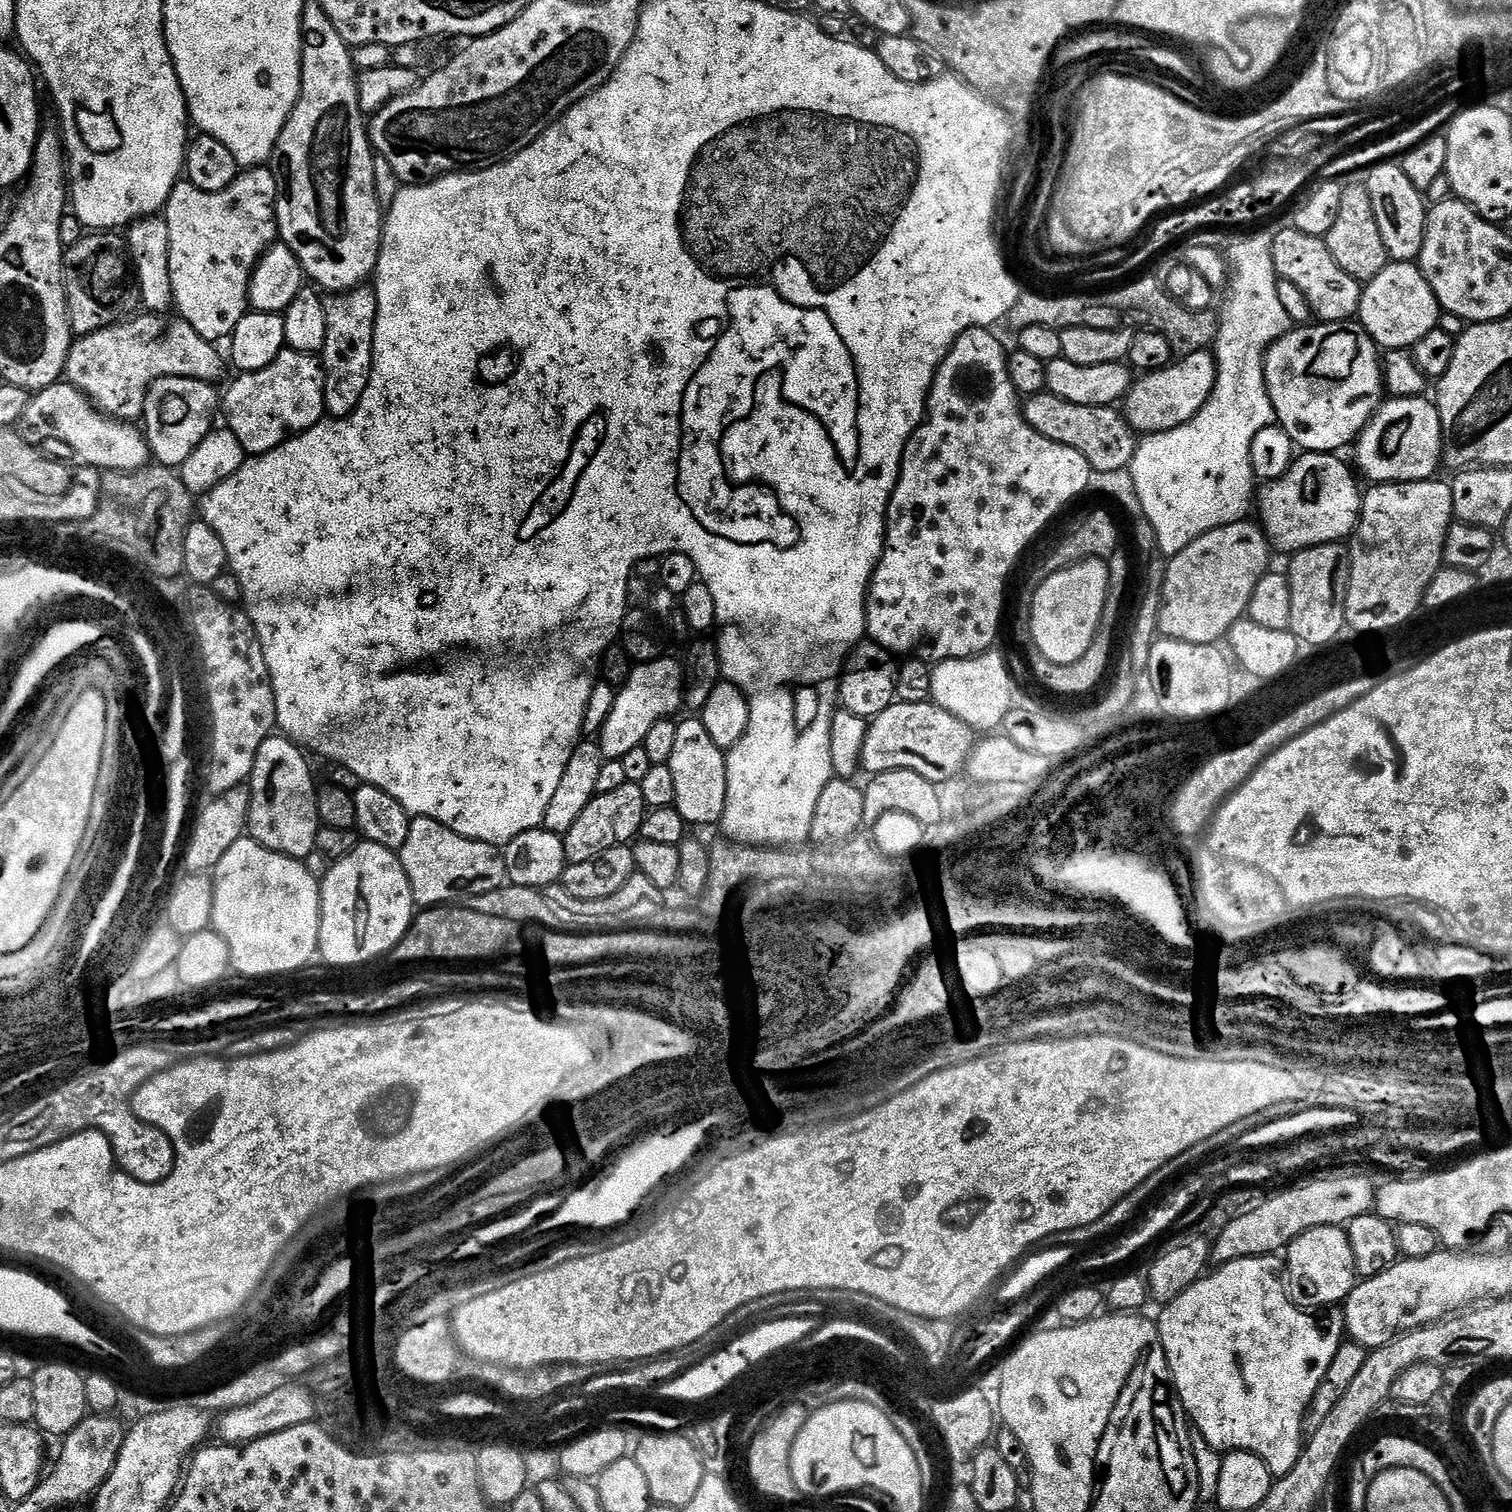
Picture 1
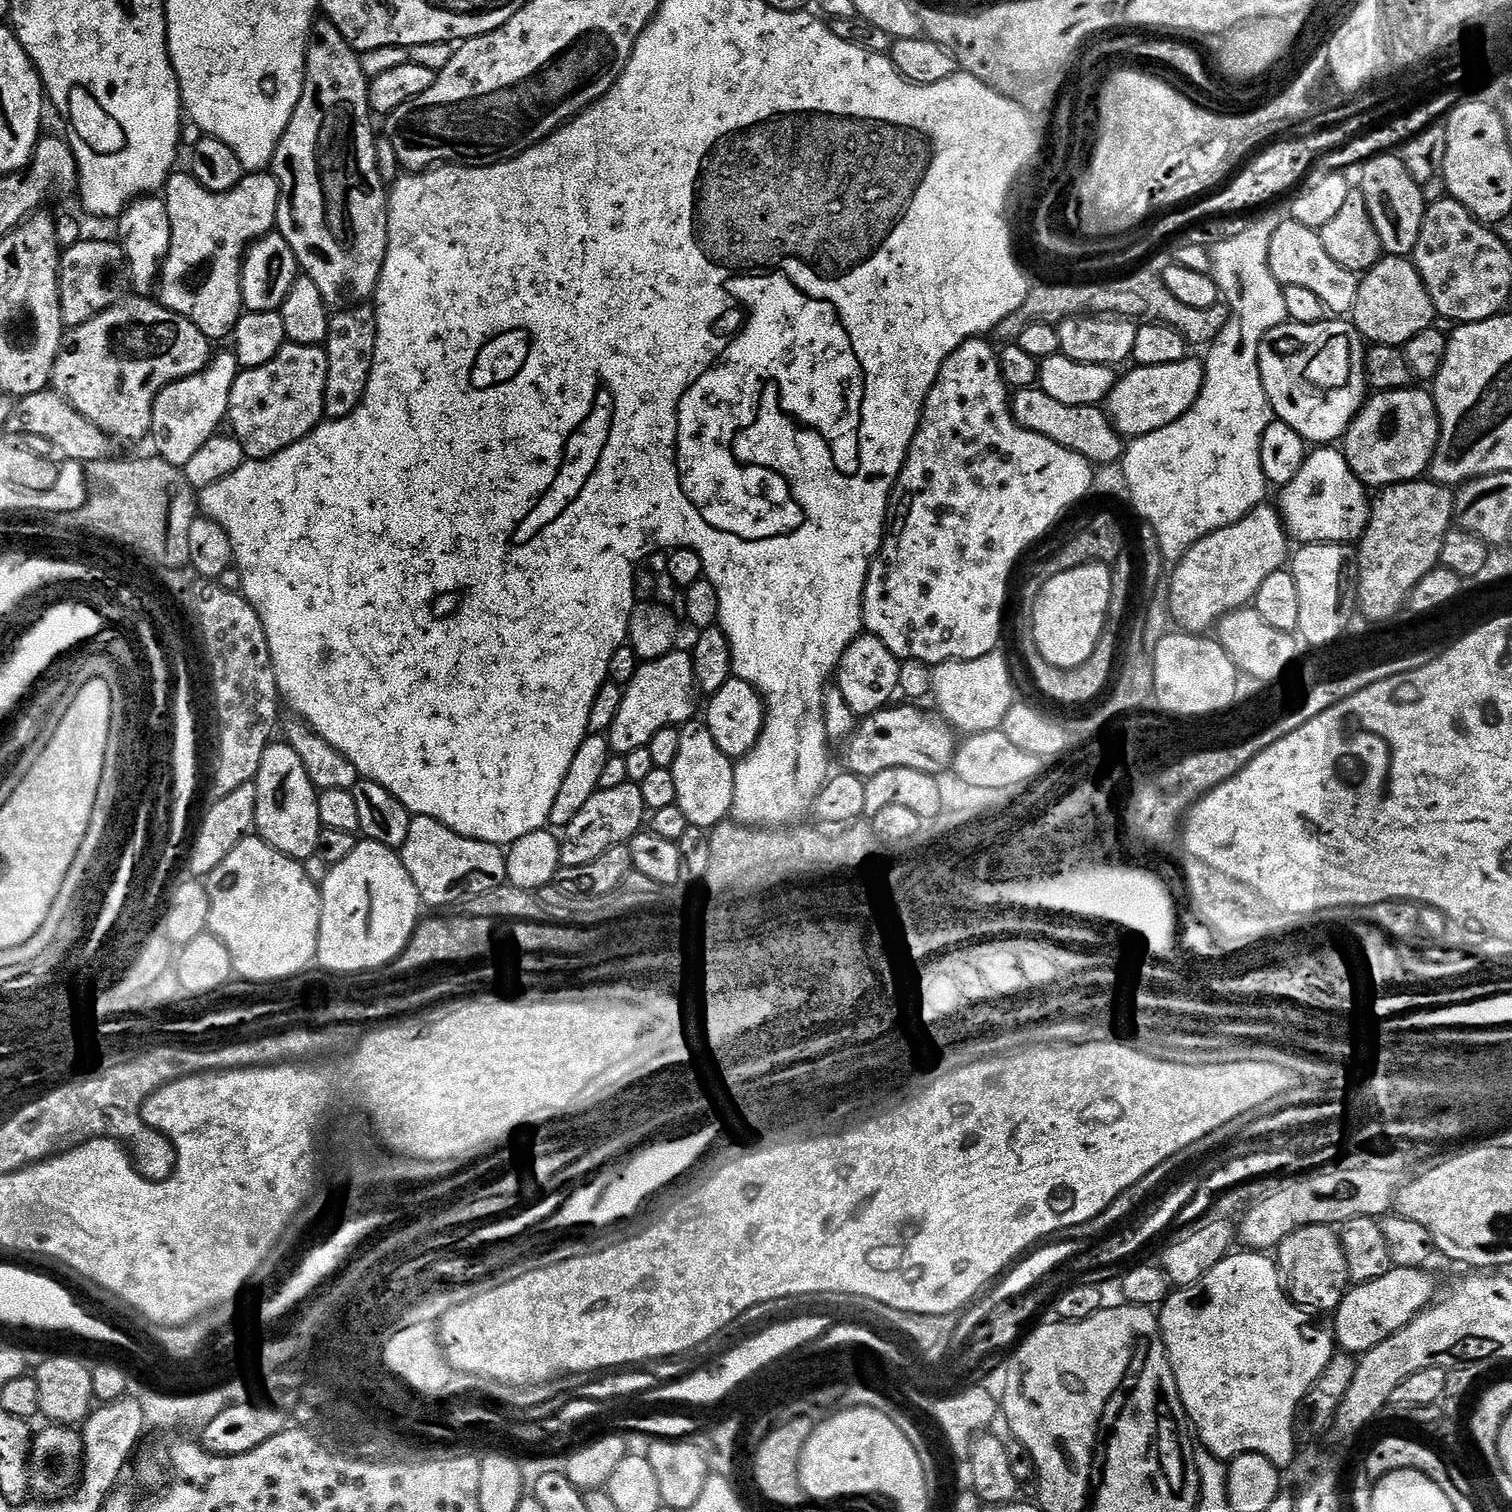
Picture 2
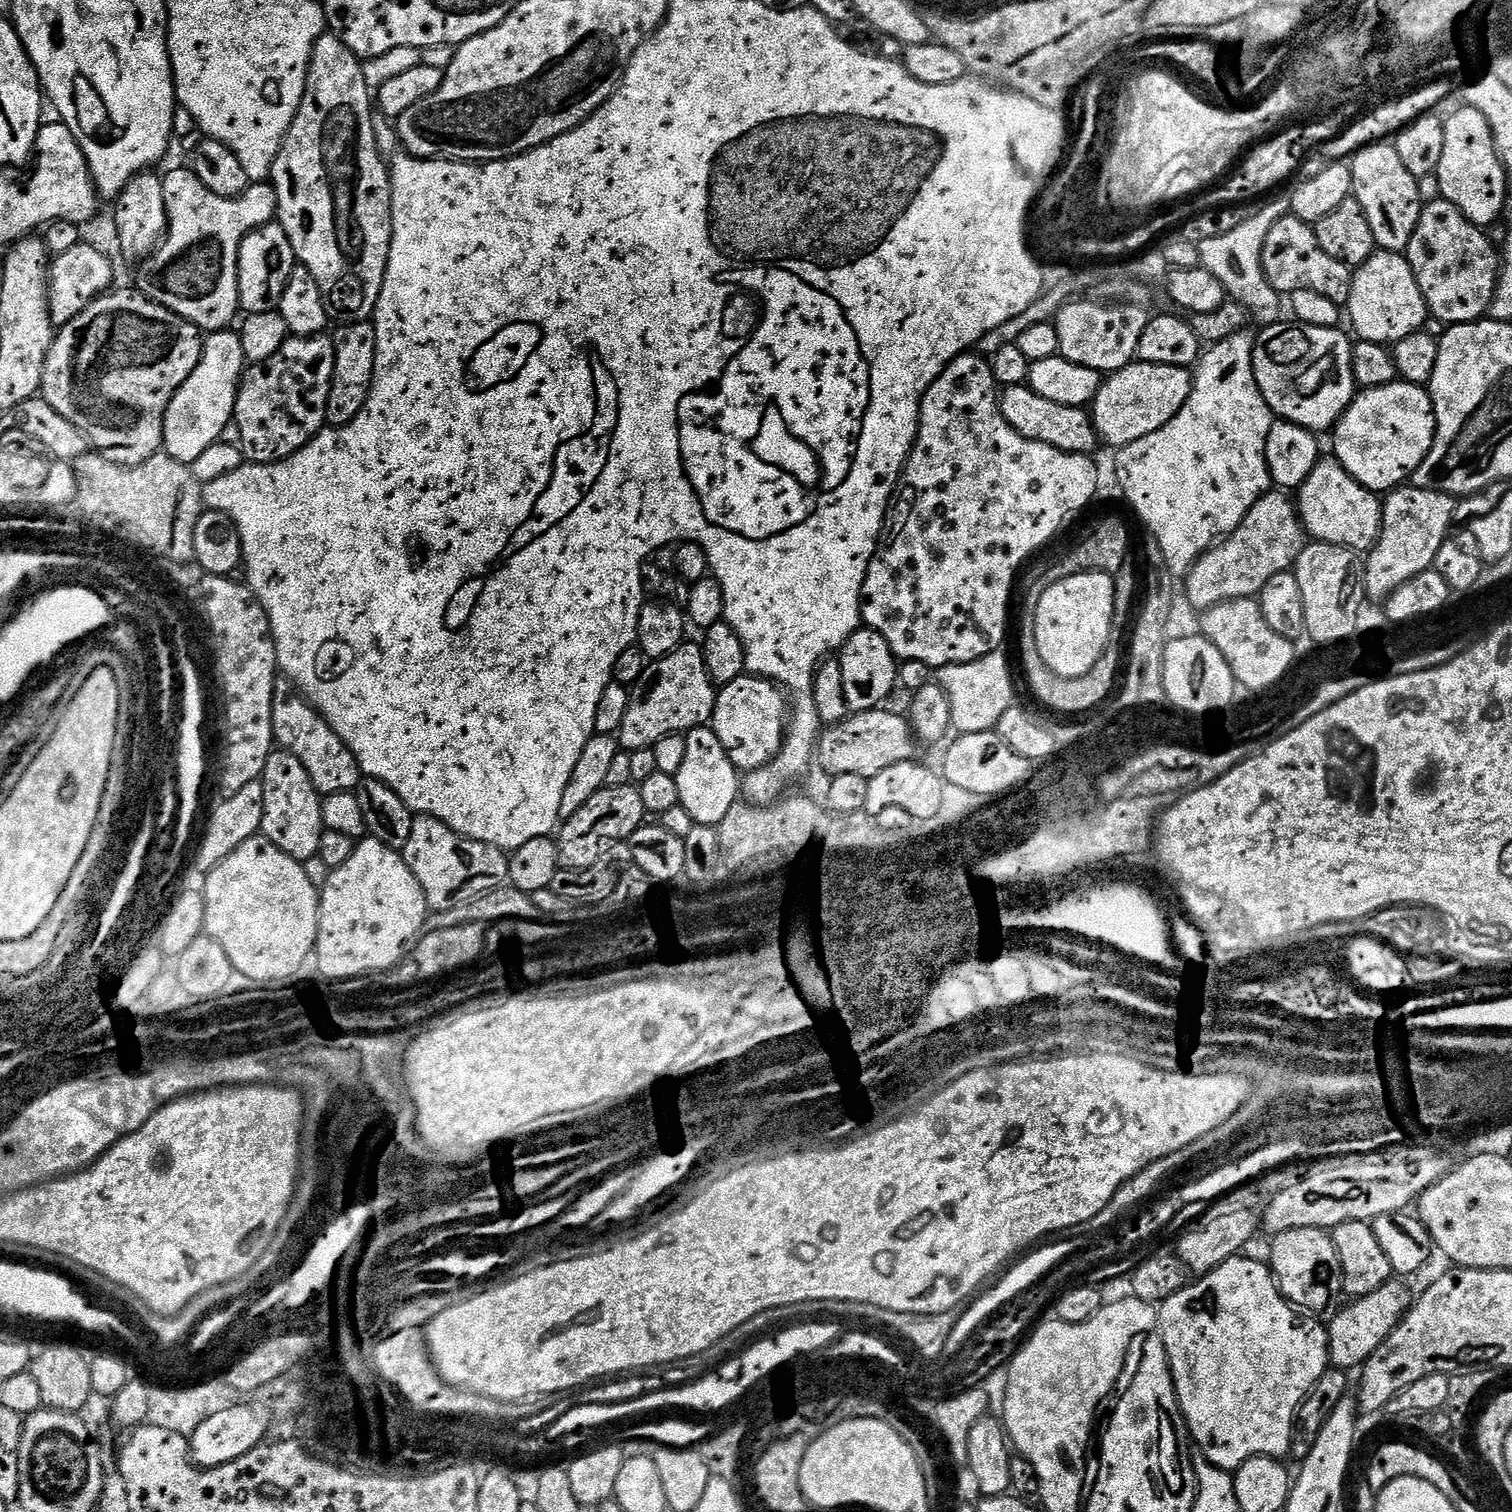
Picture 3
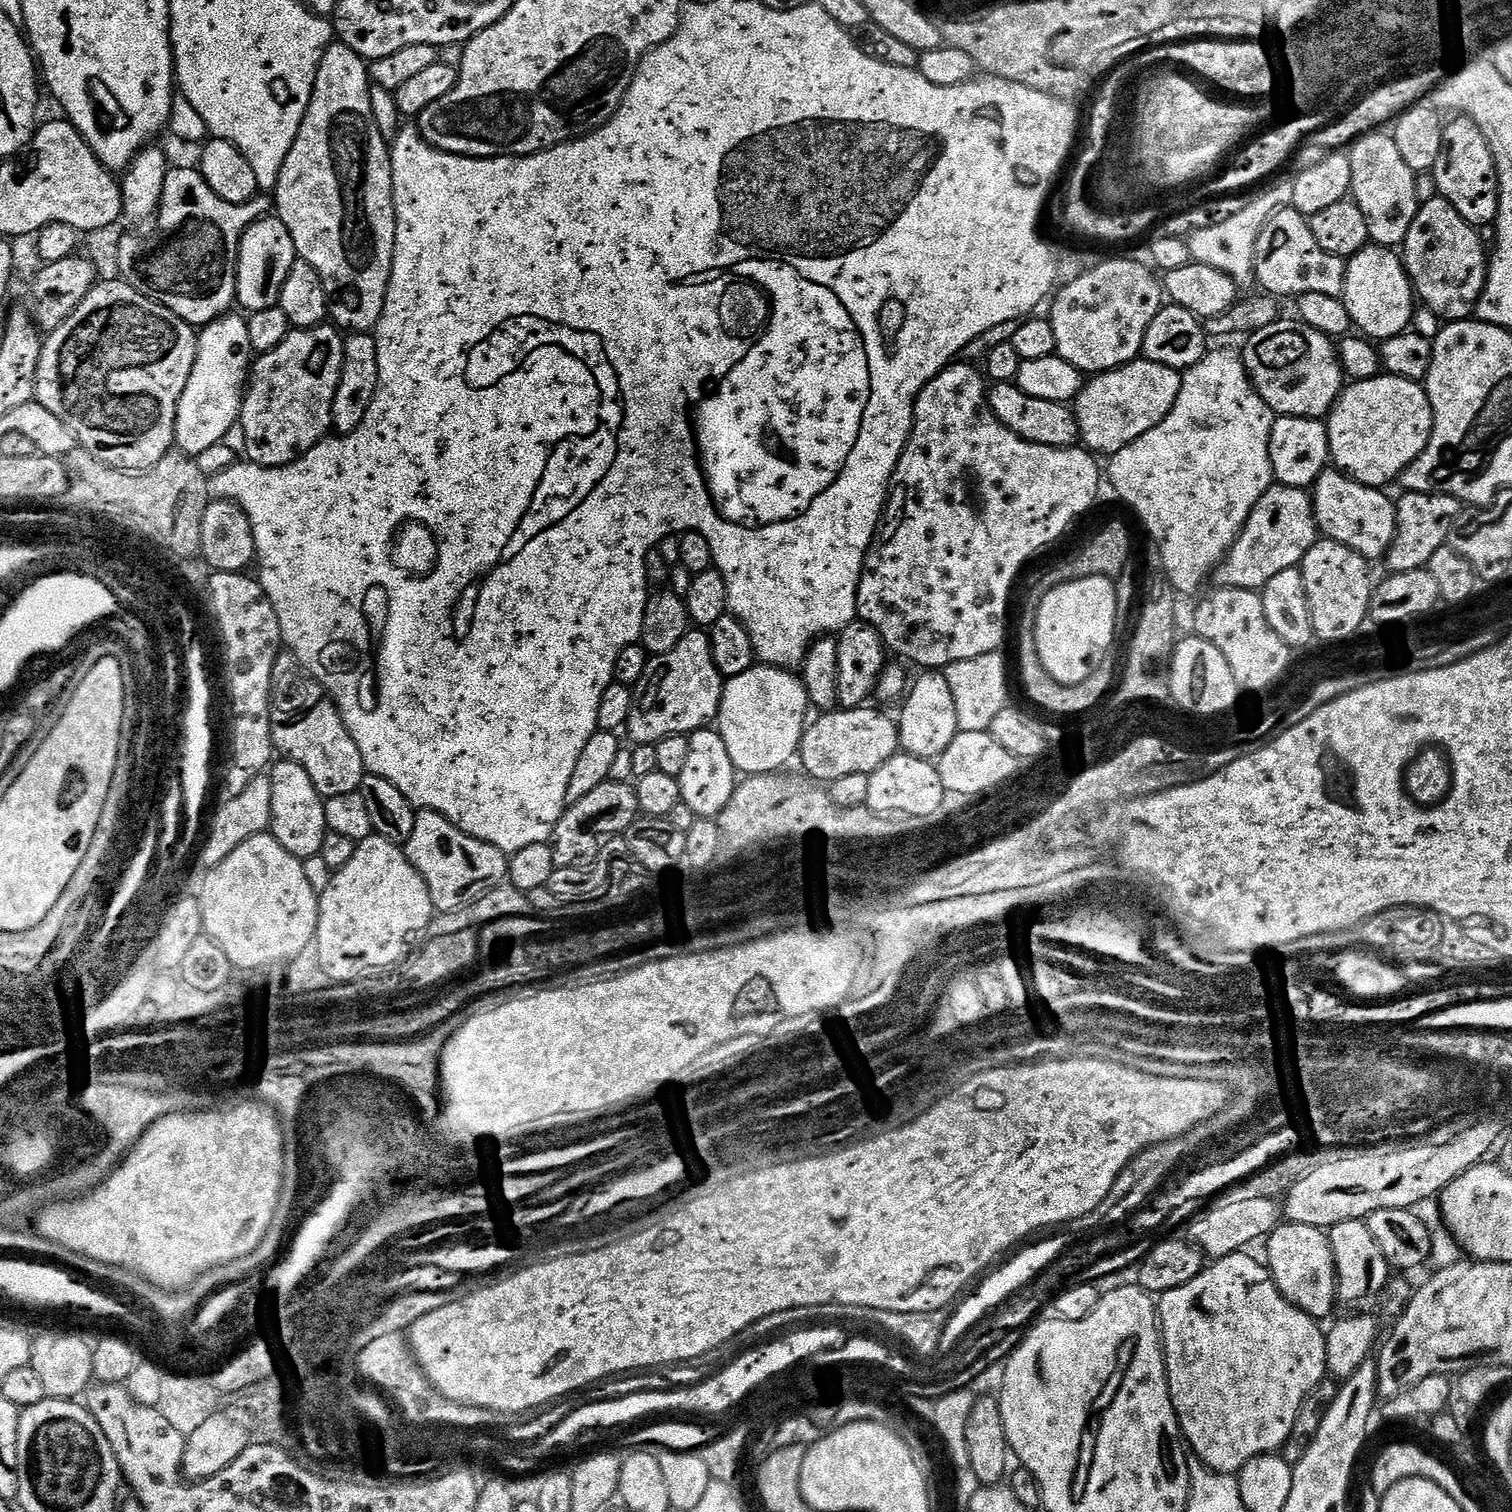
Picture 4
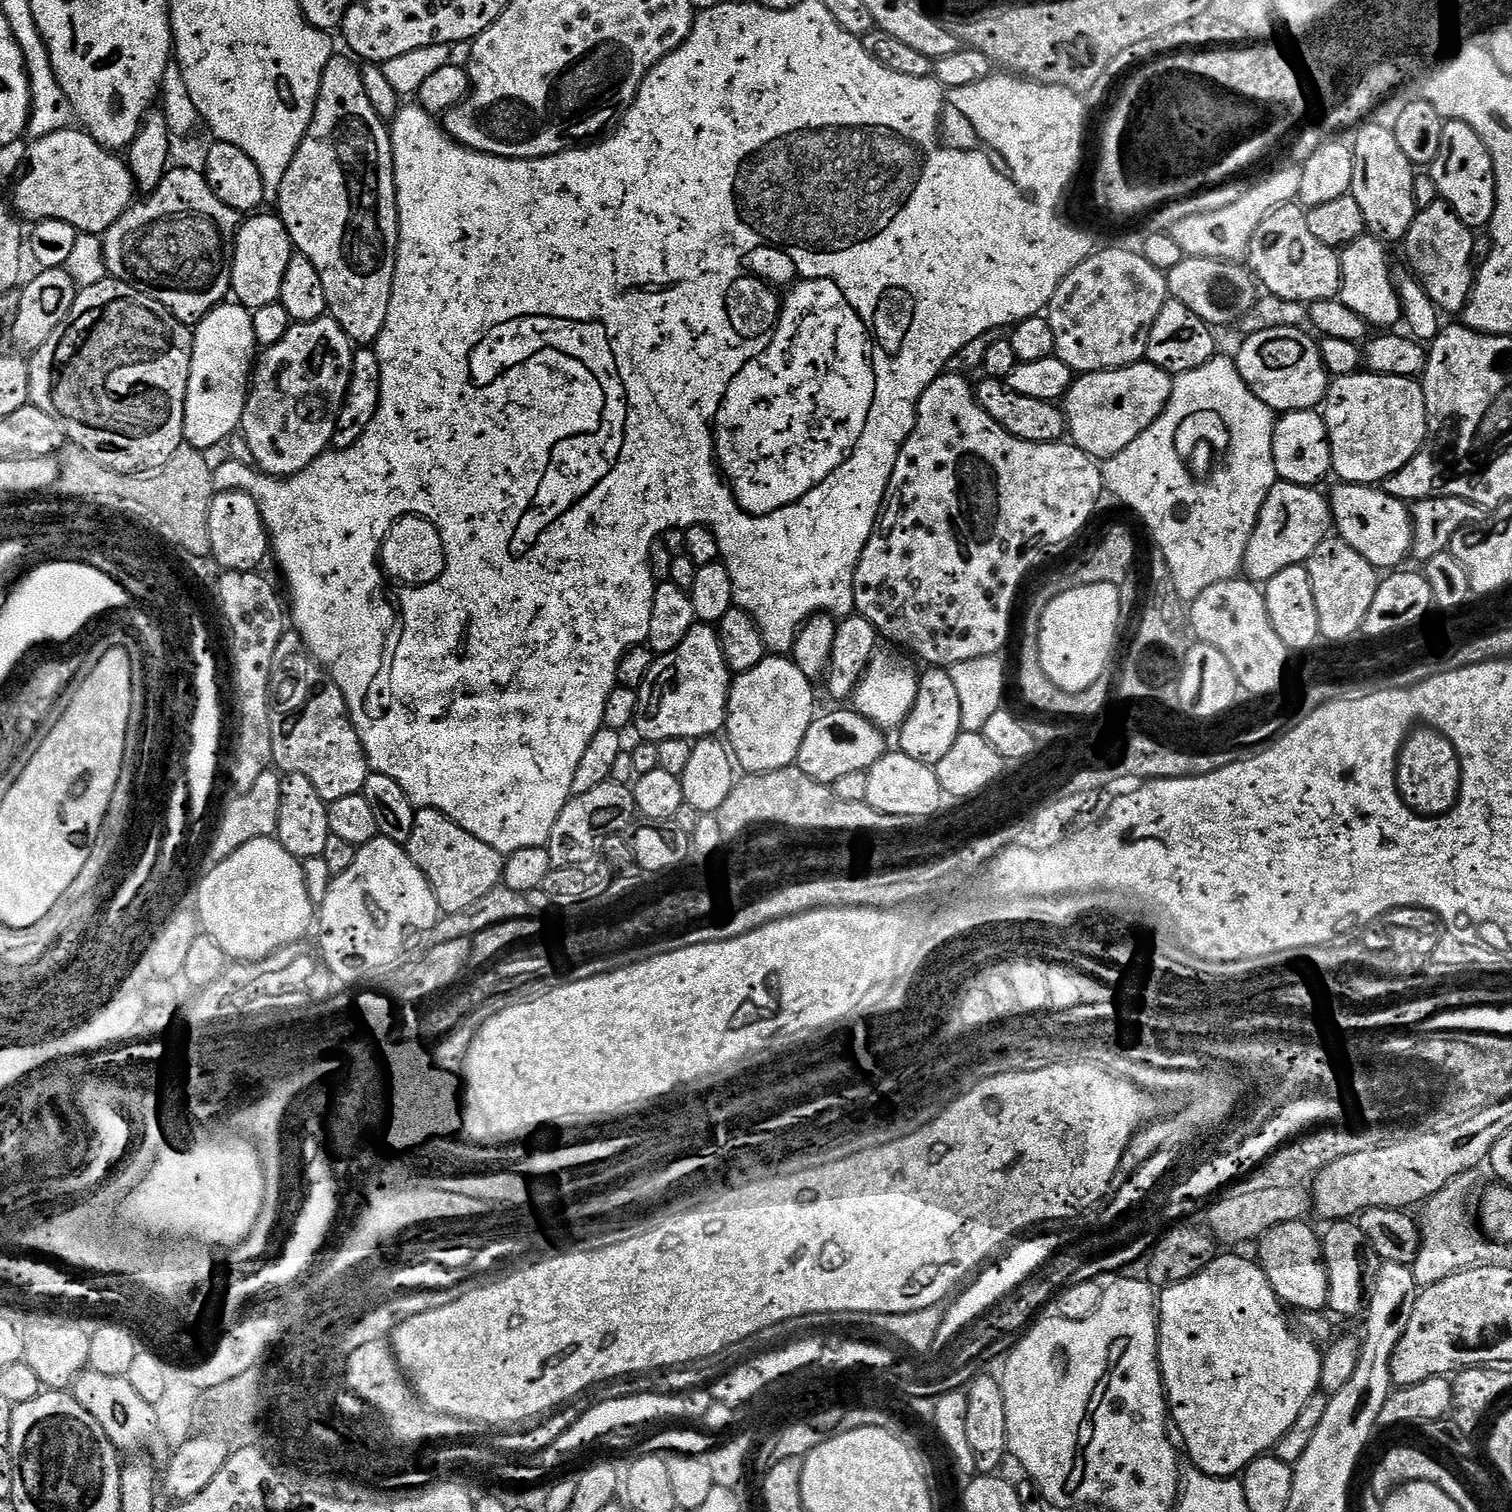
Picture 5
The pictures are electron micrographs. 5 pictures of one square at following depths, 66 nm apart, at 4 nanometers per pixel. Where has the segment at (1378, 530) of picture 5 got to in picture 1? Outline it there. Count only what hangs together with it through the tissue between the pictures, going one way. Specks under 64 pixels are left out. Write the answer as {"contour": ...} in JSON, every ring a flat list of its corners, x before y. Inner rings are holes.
{"contour":[[1304,452,1293,459,1291,466,1280,478,1267,481,1259,489,1258,512,1260,508,1260,517,1258,520,1269,545,1277,553,1295,554,1304,548,1313,548,1319,544,1344,542,1355,533,1356,524,1360,521,1362,488,1356,485,1357,477,1353,469,1351,467,1348,469,1339,460,1340,458,1339,455,1330,452]]}

